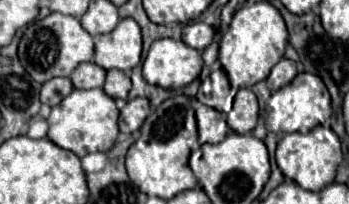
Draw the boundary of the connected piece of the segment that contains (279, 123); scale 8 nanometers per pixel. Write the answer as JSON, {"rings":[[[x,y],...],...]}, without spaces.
{"rings":[[[300,72],[288,86],[272,92],[266,104],[266,114],[266,128],[272,132],[310,132],[314,126],[326,122],[332,116],[330,94],[316,74]]]}

